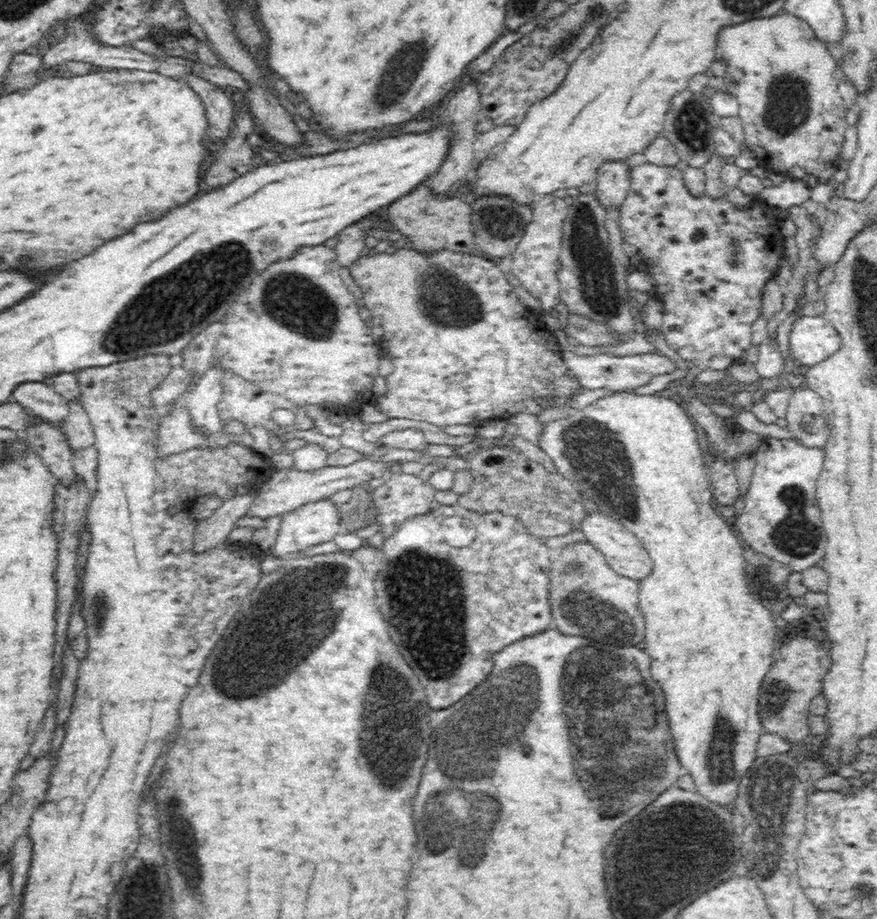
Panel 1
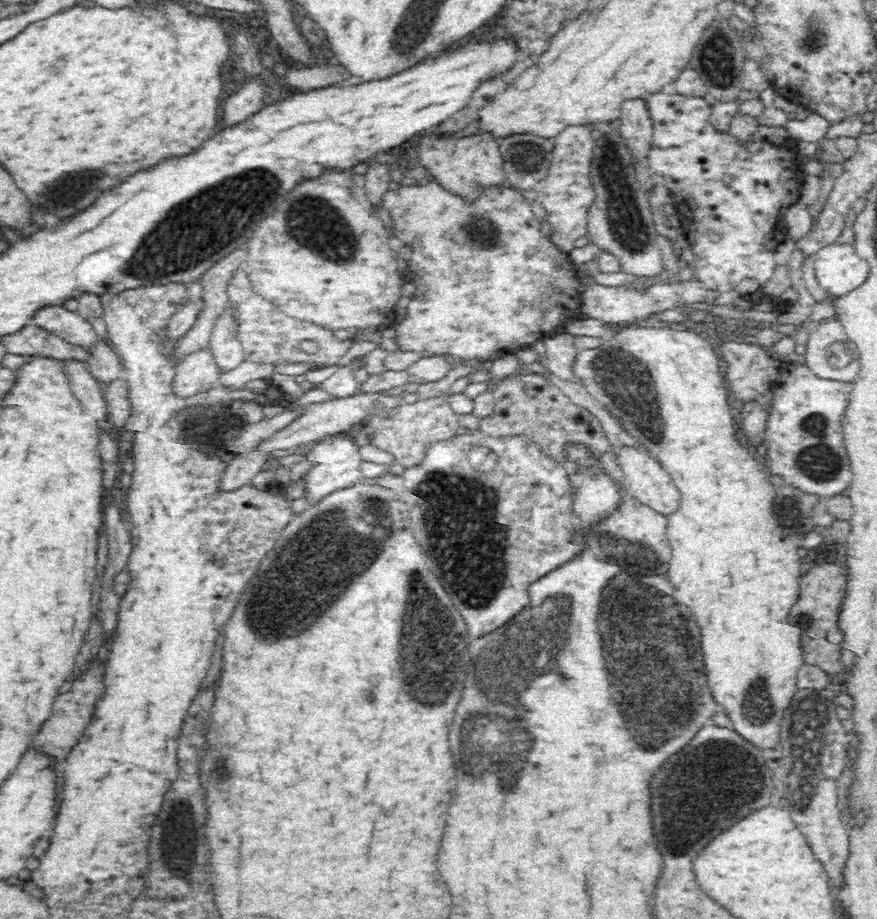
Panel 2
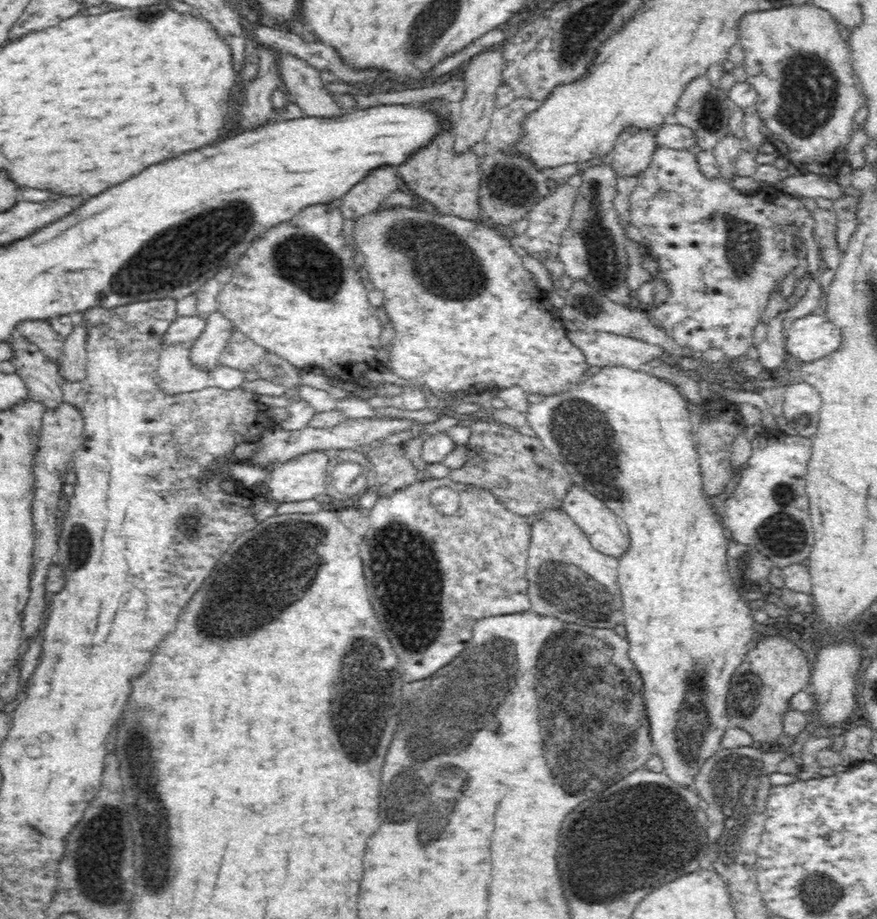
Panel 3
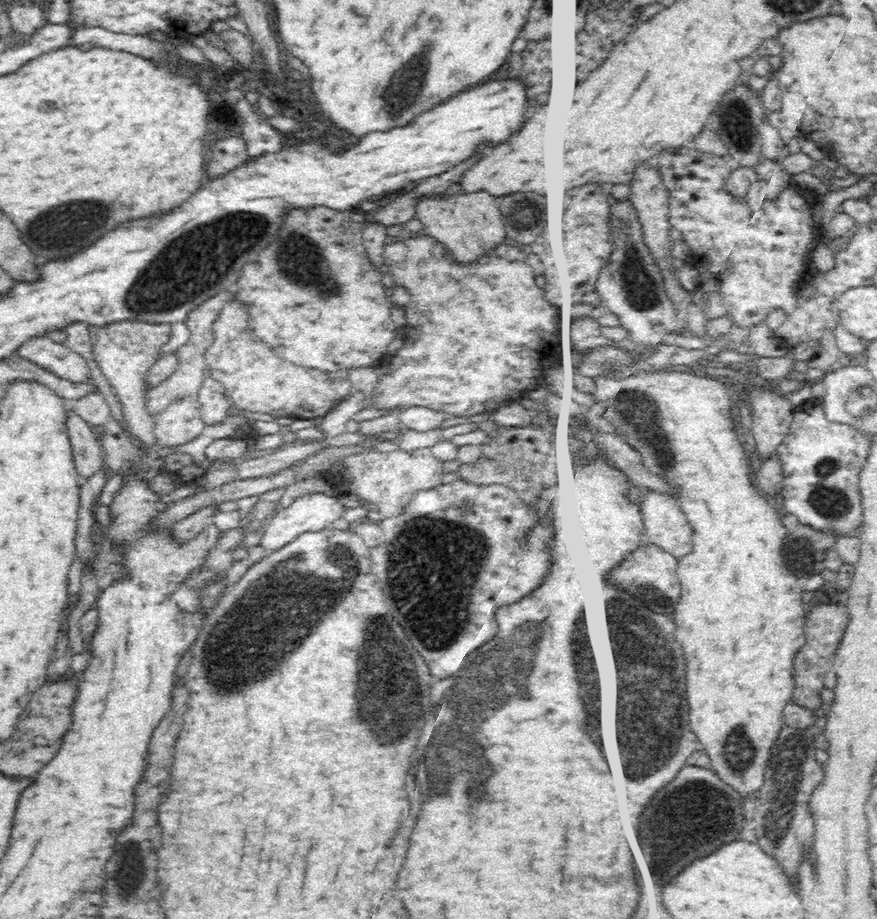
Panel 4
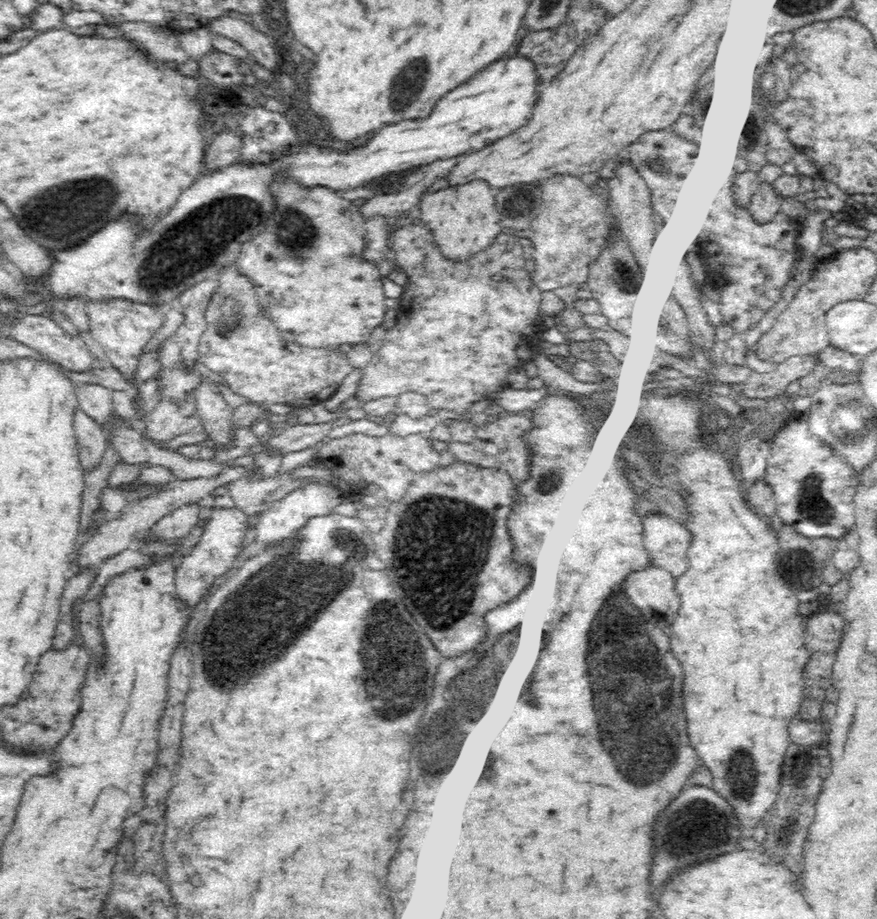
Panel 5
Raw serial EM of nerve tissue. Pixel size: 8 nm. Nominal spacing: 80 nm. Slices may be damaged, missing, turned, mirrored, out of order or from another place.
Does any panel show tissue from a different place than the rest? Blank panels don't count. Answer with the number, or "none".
none

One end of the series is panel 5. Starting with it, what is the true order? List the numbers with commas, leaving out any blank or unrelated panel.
5, 4, 2, 1, 3

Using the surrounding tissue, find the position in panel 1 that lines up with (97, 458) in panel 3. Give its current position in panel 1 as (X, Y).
(110, 517)

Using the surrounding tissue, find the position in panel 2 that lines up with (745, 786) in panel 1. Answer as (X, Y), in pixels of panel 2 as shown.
(784, 721)

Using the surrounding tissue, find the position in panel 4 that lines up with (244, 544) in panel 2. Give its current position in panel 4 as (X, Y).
(210, 582)

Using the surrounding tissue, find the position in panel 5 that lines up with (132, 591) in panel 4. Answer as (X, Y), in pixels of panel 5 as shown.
(133, 576)

